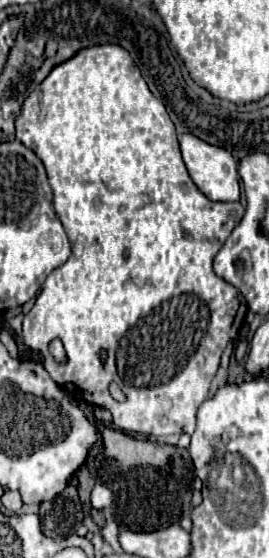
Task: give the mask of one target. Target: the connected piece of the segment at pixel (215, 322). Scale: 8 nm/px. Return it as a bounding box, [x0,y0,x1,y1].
[16,44,246,438]

